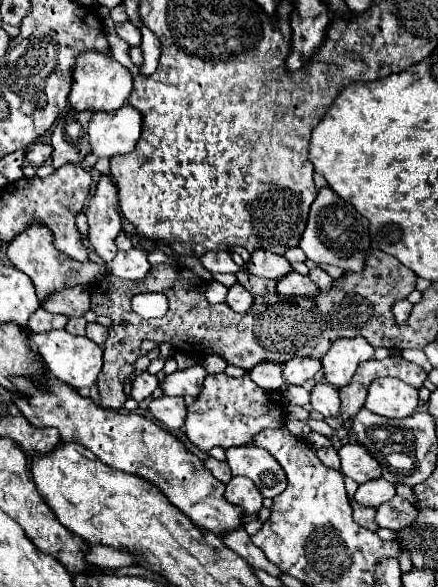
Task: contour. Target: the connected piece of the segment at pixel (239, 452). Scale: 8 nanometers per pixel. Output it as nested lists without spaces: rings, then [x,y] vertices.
[[[256,445],[230,447],[226,451],[226,461],[232,469],[232,475],[250,477],[260,489],[260,493],[268,499],[274,499],[276,495],[280,495],[288,485],[284,469],[262,447],[256,447]]]

